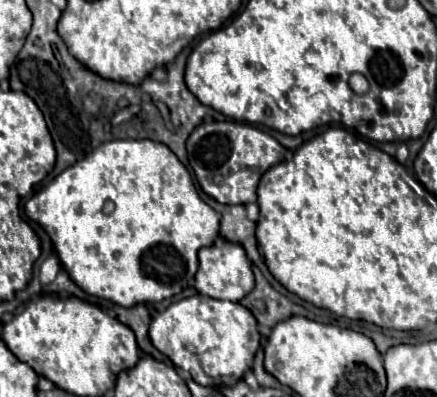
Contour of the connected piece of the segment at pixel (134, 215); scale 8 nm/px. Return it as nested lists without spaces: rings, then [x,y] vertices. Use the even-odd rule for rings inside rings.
[[[117,139],[99,145],[91,155],[67,167],[35,193],[23,209],[31,221],[47,231],[55,253],[73,283],[85,293],[109,299],[121,307],[163,301],[181,293],[185,287],[193,287],[197,251],[213,245],[219,235],[221,219],[221,215],[197,195],[193,179],[177,155],[167,145],[151,139]]]

